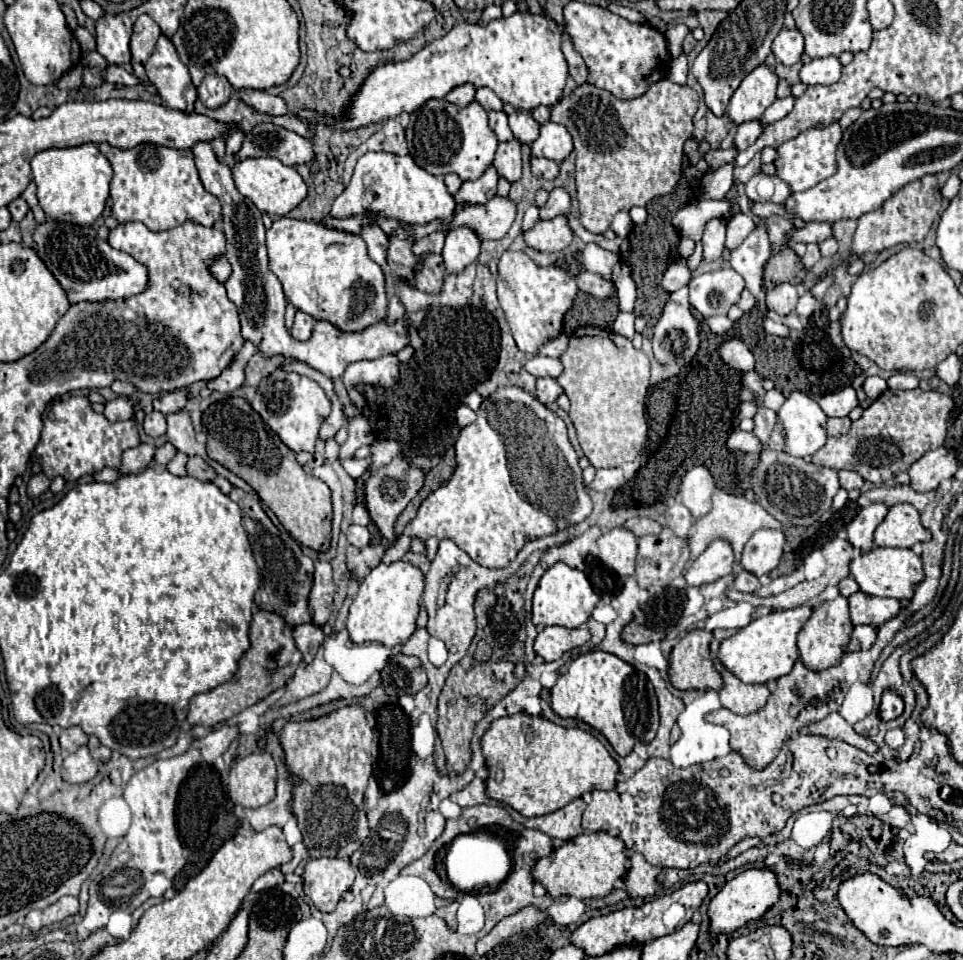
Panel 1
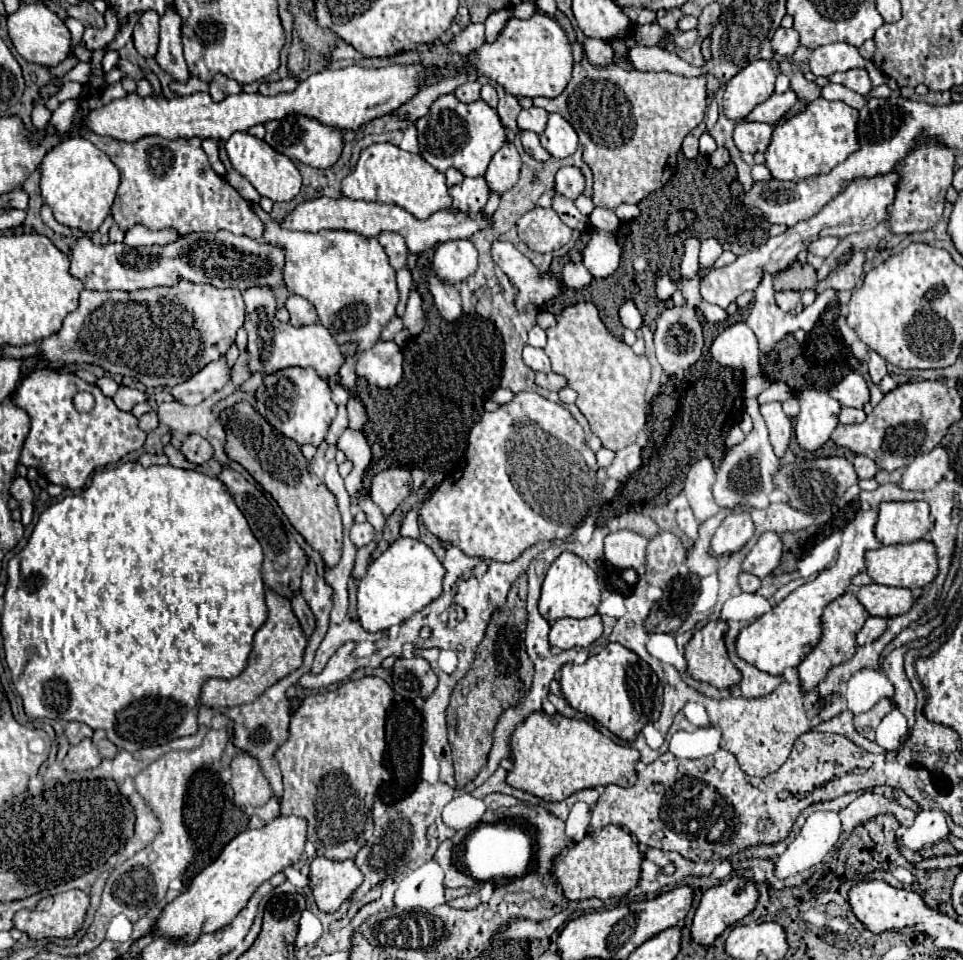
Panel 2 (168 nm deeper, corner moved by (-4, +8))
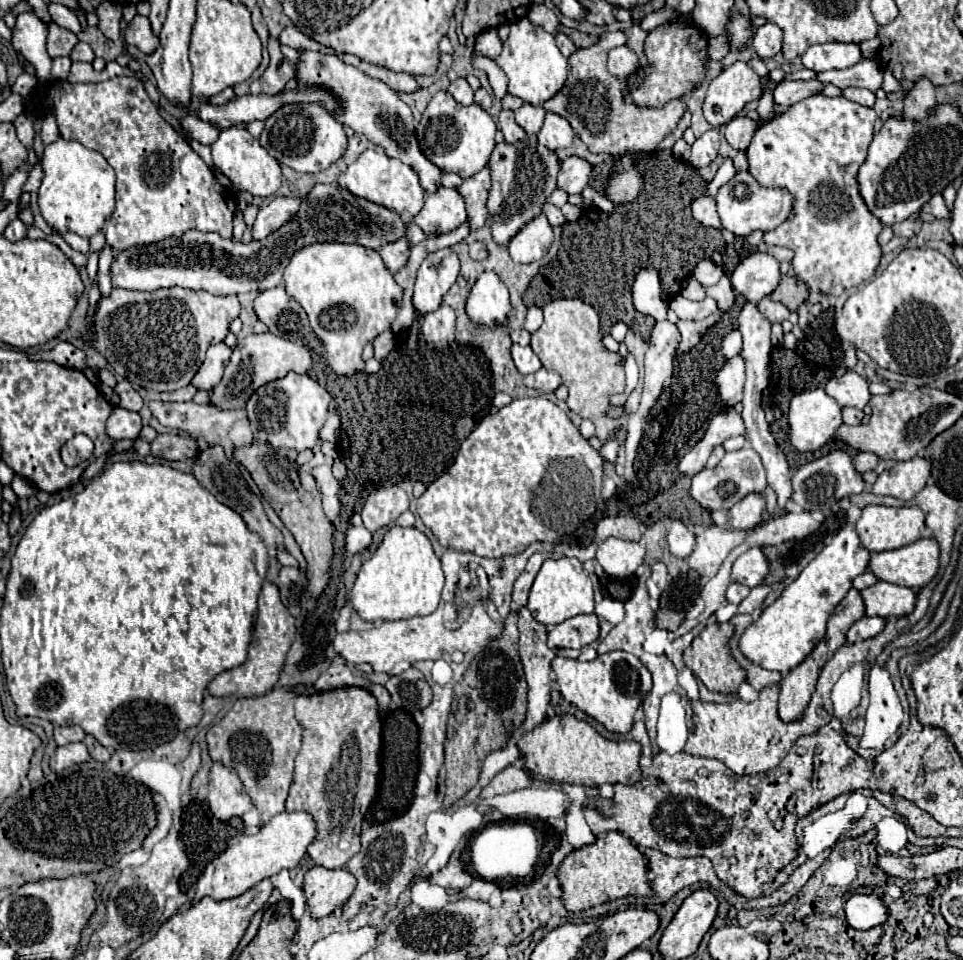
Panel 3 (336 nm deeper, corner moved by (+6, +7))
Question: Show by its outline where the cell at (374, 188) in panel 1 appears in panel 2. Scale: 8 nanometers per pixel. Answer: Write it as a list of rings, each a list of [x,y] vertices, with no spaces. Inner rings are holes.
[[[371,144],[369,148],[365,148],[355,170],[343,180],[341,192],[349,200],[397,204],[419,220],[427,220],[433,212],[445,210],[453,202],[449,200],[445,174],[437,172],[419,154],[409,154],[395,144]]]

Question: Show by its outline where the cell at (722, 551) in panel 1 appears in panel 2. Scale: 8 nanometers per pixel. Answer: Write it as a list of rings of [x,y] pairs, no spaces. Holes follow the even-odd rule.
[[[729,514],[717,528],[709,546],[709,554],[717,558],[737,554],[753,536],[753,532],[755,532],[755,526],[749,514]]]

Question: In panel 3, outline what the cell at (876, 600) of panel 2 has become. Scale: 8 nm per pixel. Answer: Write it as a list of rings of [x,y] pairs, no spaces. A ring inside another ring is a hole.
[[[879,581],[861,591],[865,599],[865,613],[869,617],[907,617],[915,609],[915,591],[909,587]]]

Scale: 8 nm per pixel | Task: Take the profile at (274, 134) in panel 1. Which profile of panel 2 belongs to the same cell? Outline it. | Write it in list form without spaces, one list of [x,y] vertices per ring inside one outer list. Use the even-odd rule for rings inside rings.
[[[287,116],[283,120],[273,120],[269,124],[265,124],[265,142],[275,148],[277,152],[289,156],[291,160],[315,166],[315,168],[329,168],[337,162],[337,158],[341,156],[341,148],[343,148],[343,140],[341,140],[341,132],[337,128],[325,126],[313,118],[307,116]]]

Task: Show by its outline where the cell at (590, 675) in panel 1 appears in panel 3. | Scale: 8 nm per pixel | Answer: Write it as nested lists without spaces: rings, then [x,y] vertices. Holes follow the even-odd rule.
[[[611,651],[593,661],[555,657],[551,669],[557,675],[559,691],[565,701],[603,723],[609,731],[627,733],[633,727],[633,713],[651,689],[651,679],[641,677],[641,661],[625,651]]]

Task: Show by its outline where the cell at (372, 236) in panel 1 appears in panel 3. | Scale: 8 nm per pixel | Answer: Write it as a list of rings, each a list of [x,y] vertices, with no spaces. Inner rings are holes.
[[[395,241],[395,243],[389,243],[389,245],[383,245],[379,255],[383,259],[383,263],[387,265],[387,269],[391,273],[397,273],[405,267],[407,259],[409,259],[409,253],[411,253],[411,245],[407,245],[407,241]]]

